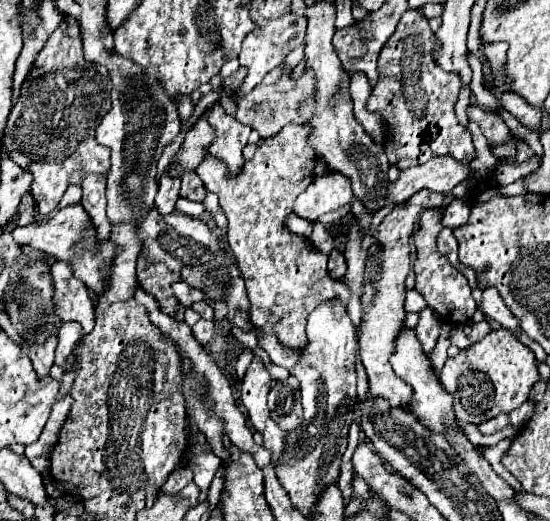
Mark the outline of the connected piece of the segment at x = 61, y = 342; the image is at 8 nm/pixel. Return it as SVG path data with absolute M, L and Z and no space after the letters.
M68 321L62 323L58 327L58 347L56 347L56 365L64 367L64 361L68 355L72 355L72 347L74 343L80 339L82 335L82 325L78 325L76 321Z

